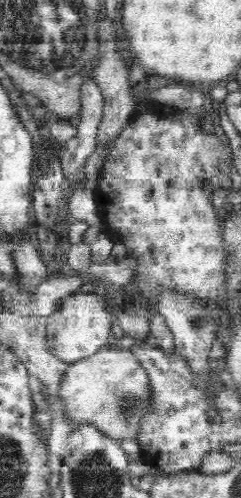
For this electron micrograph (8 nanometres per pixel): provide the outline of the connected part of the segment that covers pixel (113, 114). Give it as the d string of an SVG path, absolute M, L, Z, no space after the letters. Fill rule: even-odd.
M109 19L102 20L99 28L101 28L101 31L99 31L101 32L101 35L99 35L101 36L101 59L99 59L95 79L101 88L104 105L96 131L94 150L88 155L82 170L87 176L89 188L95 192L98 190L101 179L103 179L103 171L105 171L105 163L107 163L107 157L111 153L111 147L121 137L121 133L125 131L125 127L129 123L129 115L131 115L136 104L136 100L133 100L134 90L129 89L127 69L123 66L123 60L121 60L121 56L115 48L115 30L111 26L111 21Z

